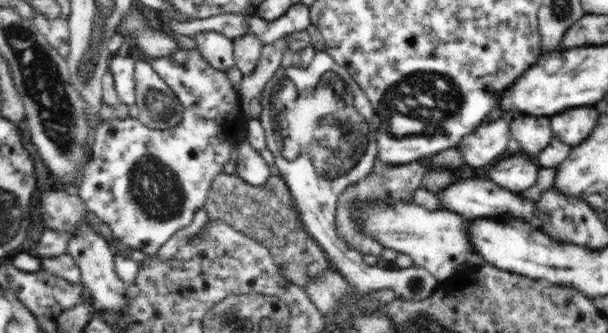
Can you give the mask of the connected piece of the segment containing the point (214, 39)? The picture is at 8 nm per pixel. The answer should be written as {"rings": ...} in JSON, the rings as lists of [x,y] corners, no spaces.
{"rings":[[[201,31],[193,40],[197,42],[197,51],[219,71],[227,72],[235,67],[233,40],[217,31]]]}

